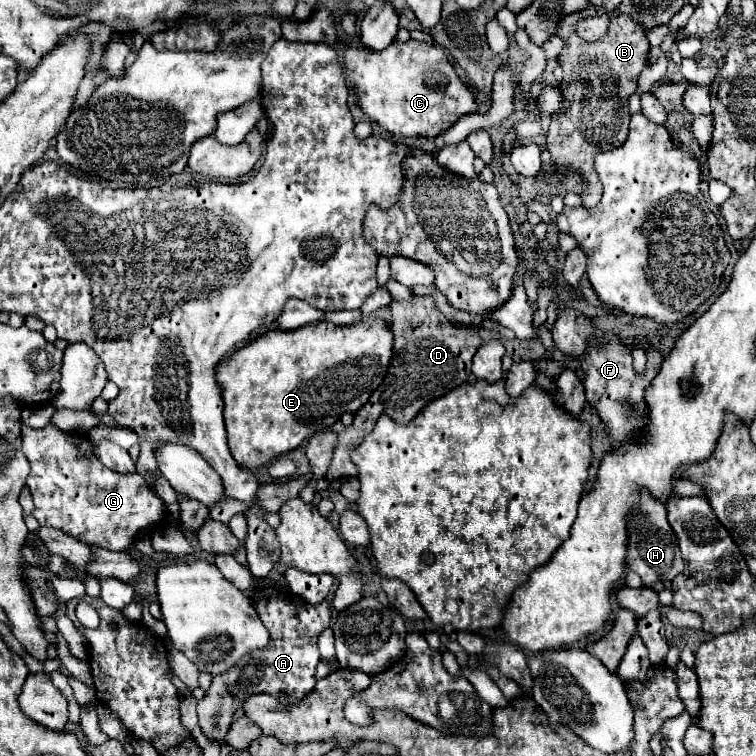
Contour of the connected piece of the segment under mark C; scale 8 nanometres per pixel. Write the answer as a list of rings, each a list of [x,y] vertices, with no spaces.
[[[409,39],[407,43],[393,41],[383,51],[343,47],[341,55],[359,107],[391,135],[435,139],[461,115],[477,113],[479,109],[475,95],[457,77],[445,51],[437,45]]]

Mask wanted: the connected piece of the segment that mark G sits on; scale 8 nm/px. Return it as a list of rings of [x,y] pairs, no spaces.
[[[51,423],[43,429],[23,425],[21,439],[31,465],[27,485],[35,503],[33,517],[39,525],[57,527],[91,547],[125,551],[139,533],[149,533],[167,517],[161,499],[145,485],[143,477],[109,471],[95,457],[85,433],[65,433]]]

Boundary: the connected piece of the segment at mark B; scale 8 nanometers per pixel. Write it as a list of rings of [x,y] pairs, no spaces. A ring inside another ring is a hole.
[[[577,13],[565,15],[555,31],[555,35],[561,37],[565,43],[557,59],[563,67],[563,79],[559,89],[565,105],[559,113],[551,115],[551,125],[547,129],[547,149],[551,151],[551,159],[555,163],[577,167],[585,175],[589,189],[581,195],[581,199],[585,207],[595,207],[601,201],[603,187],[593,167],[593,155],[597,151],[619,147],[627,139],[631,119],[629,97],[635,93],[637,77],[647,65],[649,41],[645,29],[625,13],[615,15],[609,21],[605,37],[595,43],[579,39],[575,33],[575,23]]]

